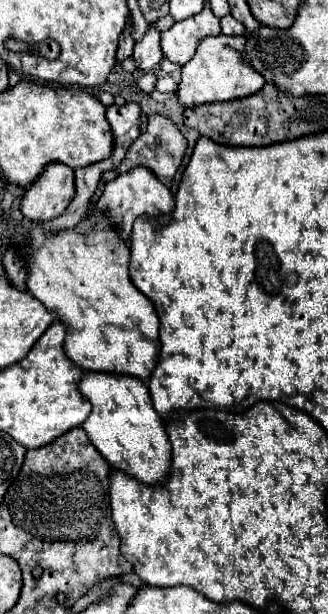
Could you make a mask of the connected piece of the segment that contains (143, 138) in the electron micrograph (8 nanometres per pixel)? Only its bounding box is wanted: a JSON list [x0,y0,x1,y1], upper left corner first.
[117,114,187,186]

